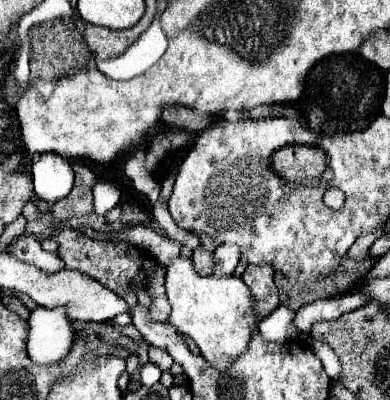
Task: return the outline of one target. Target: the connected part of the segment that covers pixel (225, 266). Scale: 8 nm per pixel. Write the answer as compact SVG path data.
M220 245L214 251L214 275L230 275L236 265L238 265L240 253L238 253L238 245Z

